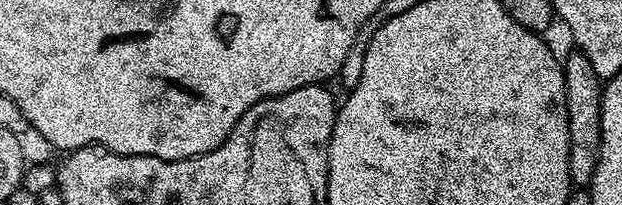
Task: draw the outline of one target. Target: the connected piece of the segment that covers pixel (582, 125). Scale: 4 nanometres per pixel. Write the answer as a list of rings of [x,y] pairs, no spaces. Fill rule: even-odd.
[[[571,50],[567,60],[562,61],[563,77],[565,78],[565,106],[569,122],[569,174],[575,186],[590,185],[593,174],[597,170],[599,143],[601,142],[601,102],[603,101],[603,84],[597,70],[589,63],[589,58],[578,50]]]

